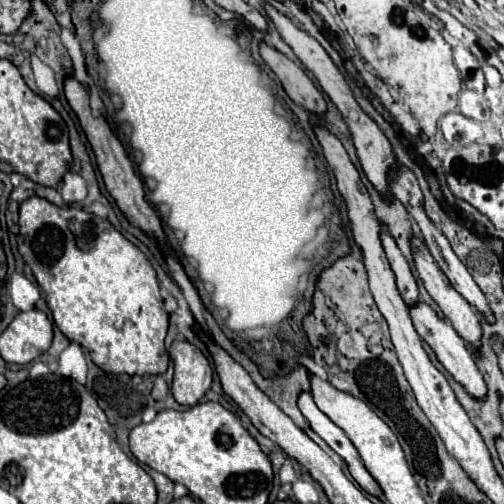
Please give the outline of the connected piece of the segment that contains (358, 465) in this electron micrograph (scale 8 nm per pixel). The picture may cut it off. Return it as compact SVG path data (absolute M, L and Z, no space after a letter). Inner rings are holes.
M302 392L300 398L298 398L298 408L300 408L302 414L306 416L306 420L310 422L310 428L312 428L332 450L336 450L336 452L344 458L344 462L348 464L350 474L352 474L354 480L362 486L362 490L366 490L366 492L370 492L370 494L382 498L382 492L380 492L376 480L374 480L374 478L370 476L370 472L364 468L364 464L362 464L358 452L356 452L354 444L350 442L350 438L314 404L312 394Z

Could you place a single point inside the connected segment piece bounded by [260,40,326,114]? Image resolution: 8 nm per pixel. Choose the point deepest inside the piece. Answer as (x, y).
(298, 86)

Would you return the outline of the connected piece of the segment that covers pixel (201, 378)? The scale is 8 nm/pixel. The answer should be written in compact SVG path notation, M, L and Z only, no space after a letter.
M174 340L168 352L174 360L172 396L178 404L192 406L212 384L210 362L194 344L186 340Z

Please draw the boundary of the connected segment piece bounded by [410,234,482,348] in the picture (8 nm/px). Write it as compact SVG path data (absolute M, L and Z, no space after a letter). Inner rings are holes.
M418 234L412 236L410 246L412 246L412 254L414 254L414 264L416 264L418 276L420 276L420 280L424 282L428 294L438 302L438 306L442 308L442 312L446 314L446 318L452 322L452 326L454 326L454 330L460 334L460 338L462 338L470 348L478 346L478 340L480 340L480 336L482 336L482 326L480 326L480 320L478 320L476 310L474 310L474 308L472 308L454 288L452 288L452 284L448 282L446 274L444 274L442 268L436 264L434 256L430 254L428 246L424 244L424 238L422 238L422 236L418 236Z

